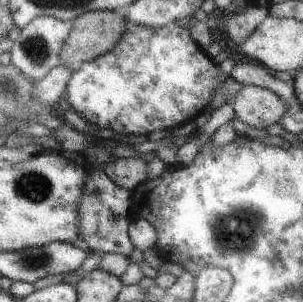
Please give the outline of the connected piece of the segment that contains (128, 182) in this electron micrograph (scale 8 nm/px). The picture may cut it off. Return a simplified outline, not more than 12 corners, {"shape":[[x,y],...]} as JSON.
{"shape":[[118,157],[104,164],[106,176],[133,191],[146,177],[140,157]]}

